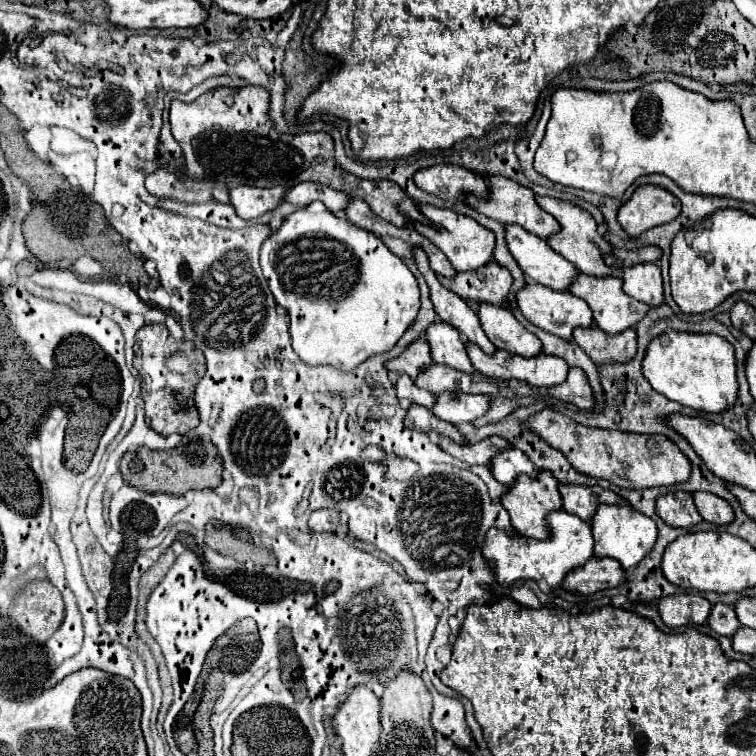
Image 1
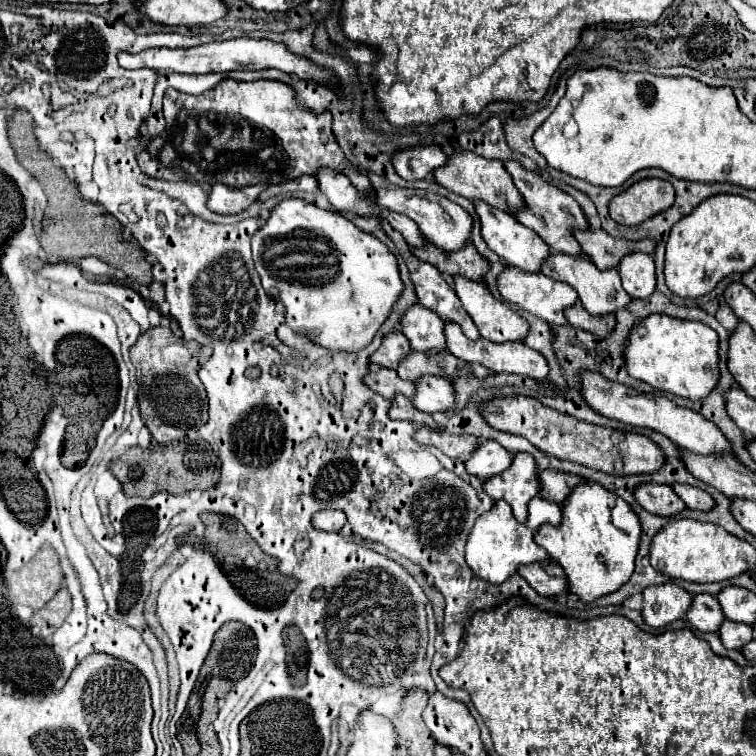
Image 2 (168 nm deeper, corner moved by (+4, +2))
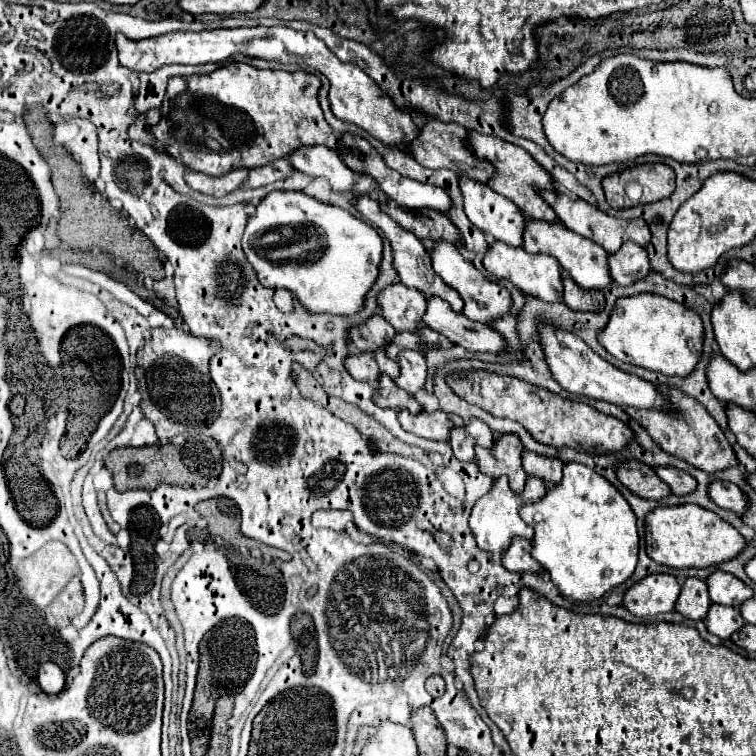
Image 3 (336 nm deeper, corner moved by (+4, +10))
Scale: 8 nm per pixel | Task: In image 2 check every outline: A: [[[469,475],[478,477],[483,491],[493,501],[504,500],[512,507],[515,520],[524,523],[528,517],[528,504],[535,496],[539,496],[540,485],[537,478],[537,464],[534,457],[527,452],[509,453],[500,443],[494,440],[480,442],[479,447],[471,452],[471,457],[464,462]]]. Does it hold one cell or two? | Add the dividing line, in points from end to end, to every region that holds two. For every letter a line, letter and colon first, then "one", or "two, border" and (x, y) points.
A: two, border (514, 454), (512, 460), (502, 472), (489, 476), (482, 482)

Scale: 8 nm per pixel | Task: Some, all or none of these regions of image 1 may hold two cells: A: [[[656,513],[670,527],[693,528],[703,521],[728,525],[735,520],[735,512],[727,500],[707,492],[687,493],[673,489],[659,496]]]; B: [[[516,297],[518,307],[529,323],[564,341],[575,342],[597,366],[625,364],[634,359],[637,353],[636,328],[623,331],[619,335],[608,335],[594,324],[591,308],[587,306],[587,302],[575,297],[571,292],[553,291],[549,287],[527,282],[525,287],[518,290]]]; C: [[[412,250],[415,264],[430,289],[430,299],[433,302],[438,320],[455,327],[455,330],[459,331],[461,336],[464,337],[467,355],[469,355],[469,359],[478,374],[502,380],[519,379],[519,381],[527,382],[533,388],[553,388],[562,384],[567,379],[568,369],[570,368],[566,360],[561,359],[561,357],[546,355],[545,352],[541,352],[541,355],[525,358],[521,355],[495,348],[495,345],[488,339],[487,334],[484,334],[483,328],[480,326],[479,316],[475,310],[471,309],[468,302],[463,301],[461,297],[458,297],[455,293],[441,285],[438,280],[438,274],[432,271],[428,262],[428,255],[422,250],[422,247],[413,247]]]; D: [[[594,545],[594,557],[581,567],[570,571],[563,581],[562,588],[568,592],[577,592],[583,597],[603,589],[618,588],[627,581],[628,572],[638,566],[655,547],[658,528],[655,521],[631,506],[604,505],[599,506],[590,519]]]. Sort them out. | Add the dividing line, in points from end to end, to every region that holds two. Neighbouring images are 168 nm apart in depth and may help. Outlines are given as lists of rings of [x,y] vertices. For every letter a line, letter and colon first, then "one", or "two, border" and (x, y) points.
A: two, border (692, 493), (696, 510), (703, 518)
B: two, border (594, 325), (576, 327), (572, 331), (572, 341)
C: two, border (466, 342), (473, 342), (487, 354), (493, 354), (498, 350)
D: two, border (594, 556), (611, 557), (628, 571)

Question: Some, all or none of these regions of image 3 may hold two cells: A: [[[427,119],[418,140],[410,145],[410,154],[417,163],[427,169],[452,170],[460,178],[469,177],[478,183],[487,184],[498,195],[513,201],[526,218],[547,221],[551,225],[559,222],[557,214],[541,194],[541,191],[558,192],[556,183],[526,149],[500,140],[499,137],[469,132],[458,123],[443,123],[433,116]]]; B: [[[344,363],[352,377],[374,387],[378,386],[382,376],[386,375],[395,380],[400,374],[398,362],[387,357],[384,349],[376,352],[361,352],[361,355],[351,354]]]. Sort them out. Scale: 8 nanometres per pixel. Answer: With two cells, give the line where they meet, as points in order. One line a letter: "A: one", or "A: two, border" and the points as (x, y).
A: two, border (470, 132), (467, 140), (469, 147), (495, 167), (495, 173), (487, 183)
B: one

